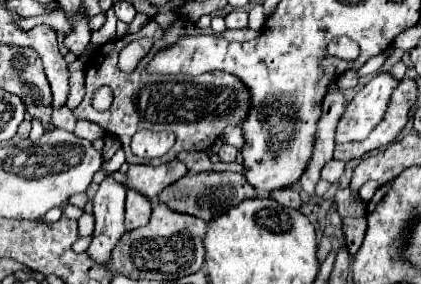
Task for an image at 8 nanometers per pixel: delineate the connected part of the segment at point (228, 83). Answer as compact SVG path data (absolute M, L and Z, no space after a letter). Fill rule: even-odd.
M151 20L147 22L147 26L143 26L137 34L125 36L123 40L113 40L101 46L101 50L95 50L97 54L93 54L93 58L87 64L87 78L85 78L85 98L83 102L77 106L77 110L73 110L77 120L91 120L95 124L99 124L105 132L117 136L123 144L123 150L127 154L127 162L129 164L165 164L171 162L181 150L205 150L207 146L213 144L215 138L219 138L219 134L223 132L225 126L241 126L247 110L249 110L249 94L247 88L243 86L241 80L237 80L235 76L221 72L221 70L213 70L207 72L203 76L151 76L147 74L147 62L165 46L173 46L173 42L177 42L177 36L193 36L193 34L207 34L207 30L195 28L191 22L185 20L177 20L171 30L161 32L159 26ZM143 36L151 36L155 40L153 48L139 62L139 68L131 74L125 74L117 68L117 50L121 50L127 42L135 40L135 38L143 38ZM101 86L109 86L113 90L113 102L111 108L105 112L99 112L93 108L93 94L101 88ZM137 130L169 130L177 136L171 152L167 152L161 158L137 158L129 144L131 138Z

